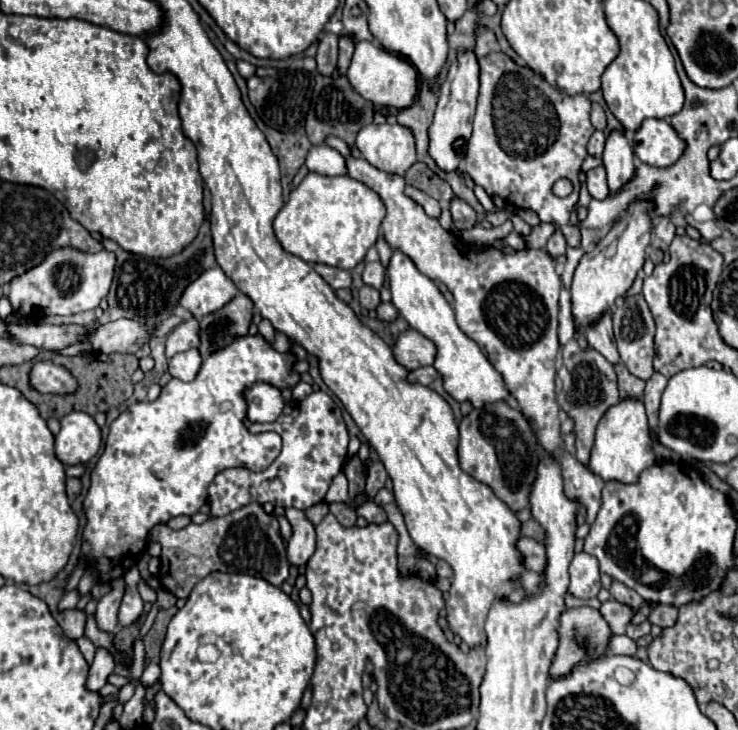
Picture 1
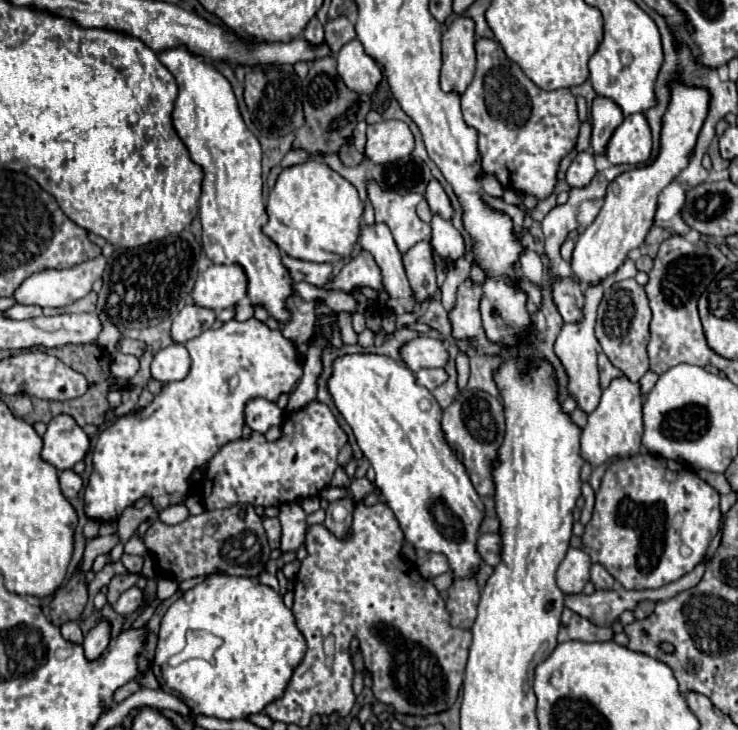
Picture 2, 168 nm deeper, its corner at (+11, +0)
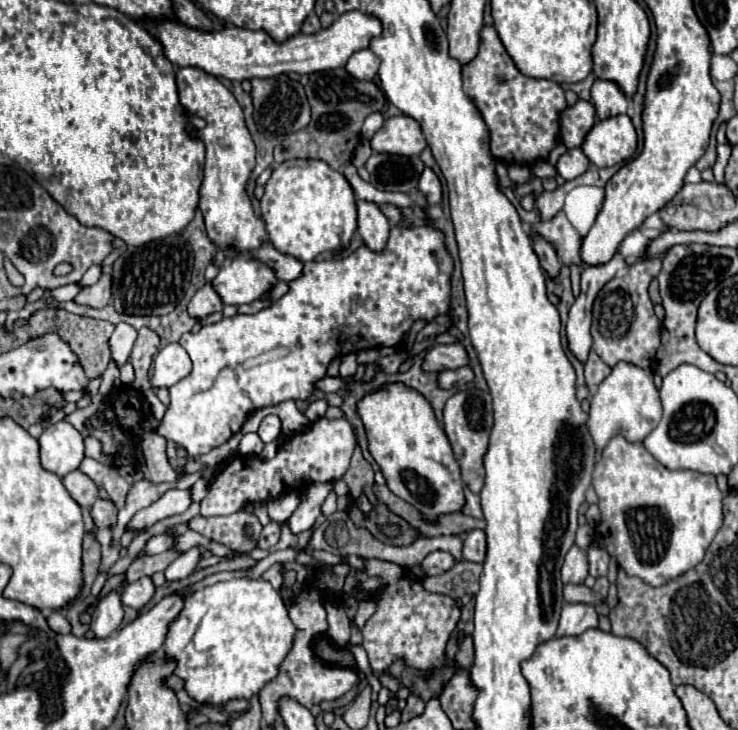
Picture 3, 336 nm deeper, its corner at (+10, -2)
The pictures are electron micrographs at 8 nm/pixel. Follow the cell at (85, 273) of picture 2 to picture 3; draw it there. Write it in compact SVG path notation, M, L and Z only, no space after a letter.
M91 266L85 274L83 274L83 278L81 278L81 282L79 282L79 286L81 288L87 288L87 286L93 286L97 280L101 278L101 266Z

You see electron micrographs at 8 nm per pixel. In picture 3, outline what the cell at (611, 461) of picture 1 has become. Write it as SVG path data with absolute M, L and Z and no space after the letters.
M619 362L611 370L611 374L597 386L597 392L591 398L591 410L587 420L589 434L597 450L603 450L607 442L617 434L621 434L627 442L643 442L643 438L659 424L661 404L659 404L659 392L651 376L653 376L651 370Z

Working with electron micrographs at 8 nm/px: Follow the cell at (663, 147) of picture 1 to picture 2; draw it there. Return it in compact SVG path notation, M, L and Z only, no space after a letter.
M630 114L624 118L624 122L614 130L614 134L610 136L608 144L606 144L606 158L610 164L642 164L650 158L652 152L652 134L648 132L648 122L644 118L644 114Z

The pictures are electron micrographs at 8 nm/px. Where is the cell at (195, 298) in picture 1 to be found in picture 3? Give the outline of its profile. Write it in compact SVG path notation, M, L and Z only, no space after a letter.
M239 256L219 270L211 286L225 306L247 304L257 300L277 282L273 270L255 258Z

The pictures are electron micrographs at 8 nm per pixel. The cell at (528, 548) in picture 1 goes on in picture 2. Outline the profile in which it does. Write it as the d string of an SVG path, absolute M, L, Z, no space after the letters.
M480 534L476 540L476 550L486 564L496 564L496 556L500 556L500 538L496 534Z

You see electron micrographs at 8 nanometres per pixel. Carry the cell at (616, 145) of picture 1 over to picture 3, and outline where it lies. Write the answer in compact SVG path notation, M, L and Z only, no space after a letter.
M595 80L593 88L591 88L591 102L595 106L597 120L613 118L617 114L625 114L627 104L629 104L629 100L617 88L617 84L607 82L607 80Z

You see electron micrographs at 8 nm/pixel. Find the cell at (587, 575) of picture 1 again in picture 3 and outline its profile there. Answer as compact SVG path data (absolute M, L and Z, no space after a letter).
M573 546L565 556L565 564L561 568L561 580L565 584L583 584L583 580L587 576L589 576L587 554L585 554L585 550Z

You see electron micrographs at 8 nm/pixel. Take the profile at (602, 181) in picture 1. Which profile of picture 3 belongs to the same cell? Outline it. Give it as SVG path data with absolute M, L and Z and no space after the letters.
M573 148L559 158L557 172L563 180L573 180L573 178L581 176L583 172L587 172L589 166L591 166L591 162L589 162L589 158L585 158L585 152L581 148Z

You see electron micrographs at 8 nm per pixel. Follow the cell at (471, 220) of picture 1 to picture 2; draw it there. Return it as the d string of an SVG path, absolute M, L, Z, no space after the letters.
M432 178L432 180L428 182L426 192L424 192L424 198L428 200L432 214L442 216L444 220L450 220L450 218L452 218L452 206L450 206L450 200L448 200L448 196L446 196L446 192L444 192L444 188L440 186L438 180Z

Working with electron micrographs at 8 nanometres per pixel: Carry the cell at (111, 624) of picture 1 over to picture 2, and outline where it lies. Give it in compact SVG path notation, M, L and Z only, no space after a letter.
M126 572L126 574L114 576L108 584L108 594L106 594L108 604L114 604L122 592L126 592L128 588L132 588L138 582L138 578L140 578L138 572Z

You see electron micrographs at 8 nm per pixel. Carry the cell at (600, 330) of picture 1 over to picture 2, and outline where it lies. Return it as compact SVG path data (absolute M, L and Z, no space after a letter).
M570 276L556 278L552 282L552 298L554 298L554 304L560 312L560 316L564 318L564 322L580 320L580 308L582 308L584 296L582 296L582 288L576 280L572 280Z

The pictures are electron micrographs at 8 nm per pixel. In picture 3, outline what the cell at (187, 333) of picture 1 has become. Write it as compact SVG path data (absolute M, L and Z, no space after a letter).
M205 284L201 290L197 290L197 294L191 298L187 306L189 316L195 320L205 320L207 316L219 310L223 310L223 302L217 296L217 292L211 288L211 284Z

